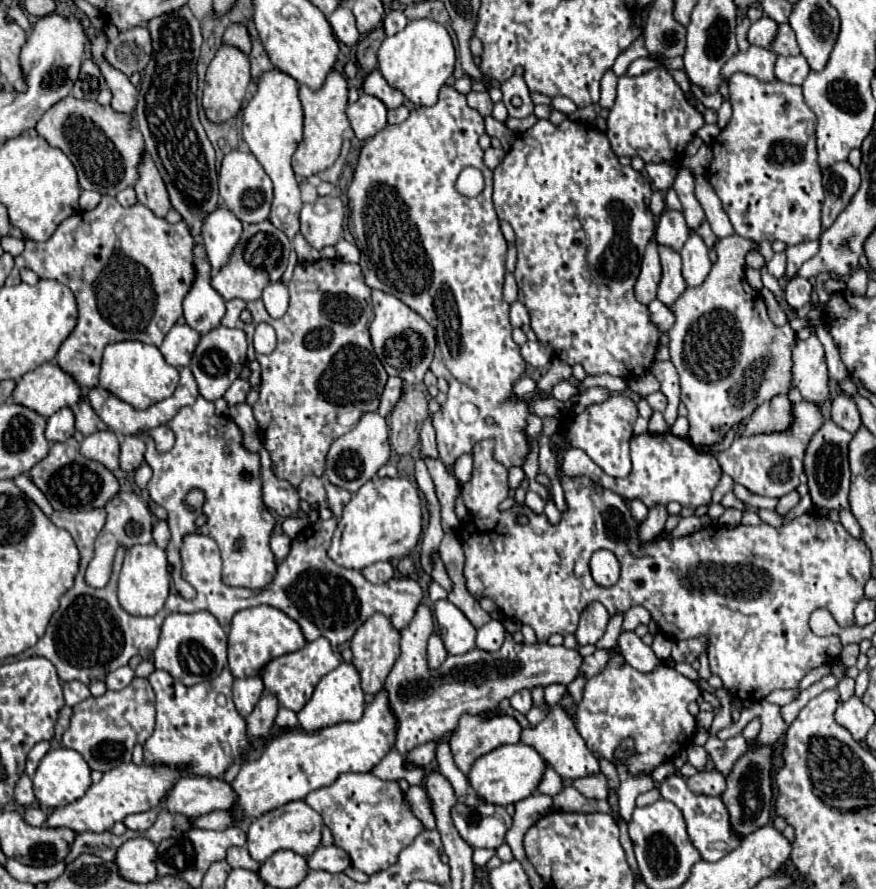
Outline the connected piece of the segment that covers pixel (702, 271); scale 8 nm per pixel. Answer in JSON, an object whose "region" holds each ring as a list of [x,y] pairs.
{"region":[[[691,234],[685,246],[681,248],[681,260],[683,260],[683,278],[687,286],[695,288],[701,286],[711,272],[711,260],[709,260],[709,248],[701,240],[699,234]]]}

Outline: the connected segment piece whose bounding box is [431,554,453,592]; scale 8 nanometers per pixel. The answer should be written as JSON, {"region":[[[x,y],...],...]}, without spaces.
{"region":[[[435,554],[433,558],[435,558],[435,566],[433,566],[431,578],[433,578],[439,586],[443,586],[447,592],[451,592],[451,590],[453,590],[453,582],[451,582],[451,578],[449,578],[447,572],[445,572],[445,566],[443,566],[443,562],[439,560],[439,554]]]}

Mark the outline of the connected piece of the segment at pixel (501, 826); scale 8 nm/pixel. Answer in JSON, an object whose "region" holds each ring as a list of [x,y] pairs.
{"region":[[[457,804],[453,808],[453,822],[461,838],[473,848],[499,848],[505,840],[505,832],[511,826],[509,812],[501,806],[501,818],[495,818],[497,808],[477,806],[467,808]]]}

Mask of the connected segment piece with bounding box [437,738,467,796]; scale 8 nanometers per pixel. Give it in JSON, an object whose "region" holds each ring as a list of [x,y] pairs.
{"region":[[[439,738],[437,740],[437,764],[439,764],[439,772],[453,784],[455,794],[461,796],[467,790],[467,776],[455,766],[455,760],[451,758],[451,748],[449,742]]]}

